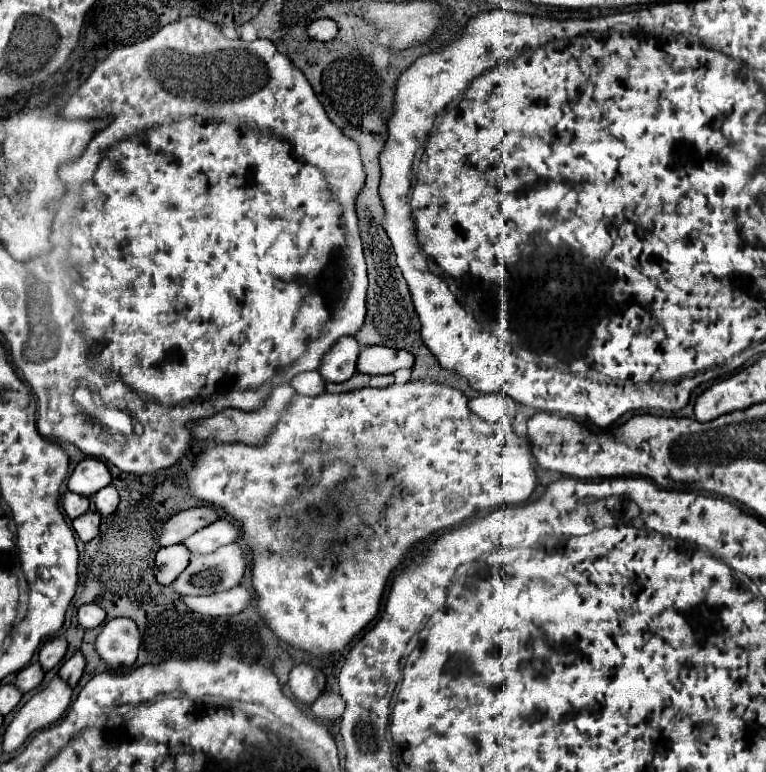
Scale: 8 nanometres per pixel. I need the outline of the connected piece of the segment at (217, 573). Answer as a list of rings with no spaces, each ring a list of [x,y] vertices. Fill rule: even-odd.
[[[225,545],[209,555],[195,555],[175,579],[173,589],[181,595],[211,595],[235,587],[247,569],[247,553],[237,545]]]

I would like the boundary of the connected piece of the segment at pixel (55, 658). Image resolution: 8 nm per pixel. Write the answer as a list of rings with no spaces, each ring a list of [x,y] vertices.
[[[63,635],[59,637],[51,637],[49,641],[43,643],[41,647],[41,653],[39,653],[39,663],[45,671],[53,669],[63,657],[65,657],[65,651],[67,651],[67,639]]]

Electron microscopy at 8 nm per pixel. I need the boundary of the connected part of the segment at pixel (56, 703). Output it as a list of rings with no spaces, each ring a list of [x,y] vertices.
[[[53,677],[47,687],[37,691],[17,711],[17,715],[13,717],[11,725],[5,731],[3,751],[5,753],[17,751],[33,731],[39,731],[61,719],[61,715],[71,703],[71,697],[73,689],[61,677]]]

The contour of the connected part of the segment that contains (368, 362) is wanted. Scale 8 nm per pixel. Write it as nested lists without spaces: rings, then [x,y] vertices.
[[[367,347],[359,353],[357,369],[365,375],[389,375],[397,369],[411,369],[413,355],[403,349],[389,349],[389,347]]]

